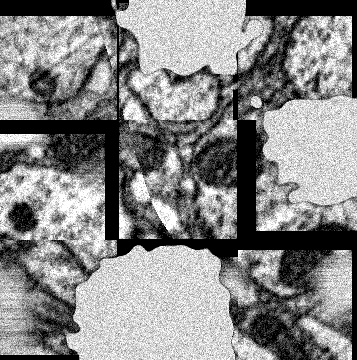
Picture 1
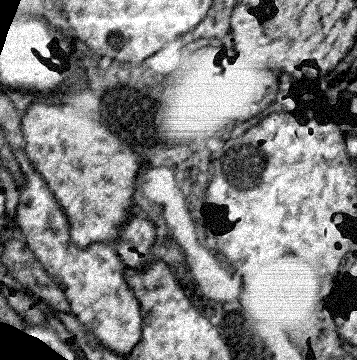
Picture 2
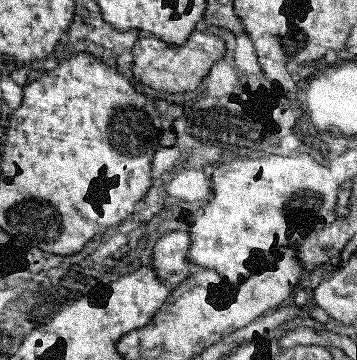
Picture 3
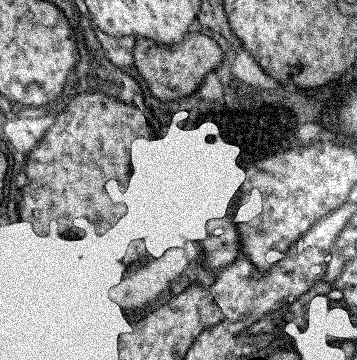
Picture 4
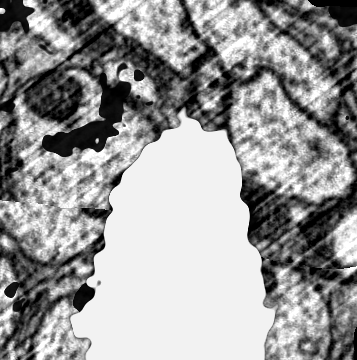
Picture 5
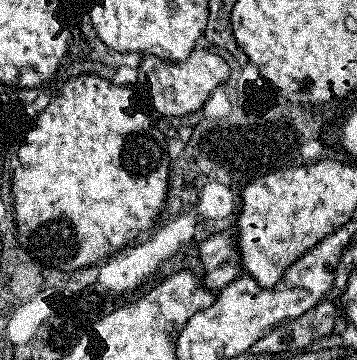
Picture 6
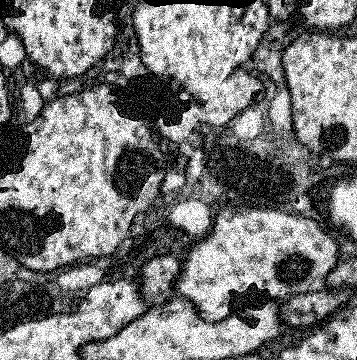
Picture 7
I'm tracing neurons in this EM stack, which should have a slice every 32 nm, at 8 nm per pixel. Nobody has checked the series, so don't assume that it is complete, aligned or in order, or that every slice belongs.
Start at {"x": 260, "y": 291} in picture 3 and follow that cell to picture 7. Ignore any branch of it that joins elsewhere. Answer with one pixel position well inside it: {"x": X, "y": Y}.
{"x": 169, "y": 339}

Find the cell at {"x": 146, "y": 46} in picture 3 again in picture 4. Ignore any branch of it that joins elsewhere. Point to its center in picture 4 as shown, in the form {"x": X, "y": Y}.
{"x": 173, "y": 73}

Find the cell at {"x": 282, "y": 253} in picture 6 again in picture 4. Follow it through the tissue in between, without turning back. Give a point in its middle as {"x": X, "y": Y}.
{"x": 282, "y": 196}

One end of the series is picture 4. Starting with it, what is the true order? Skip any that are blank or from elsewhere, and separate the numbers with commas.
4, 6, 2, 5, 1, 7, 3

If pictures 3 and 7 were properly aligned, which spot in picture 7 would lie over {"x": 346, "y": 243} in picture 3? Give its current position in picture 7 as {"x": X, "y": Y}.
{"x": 323, "y": 315}

